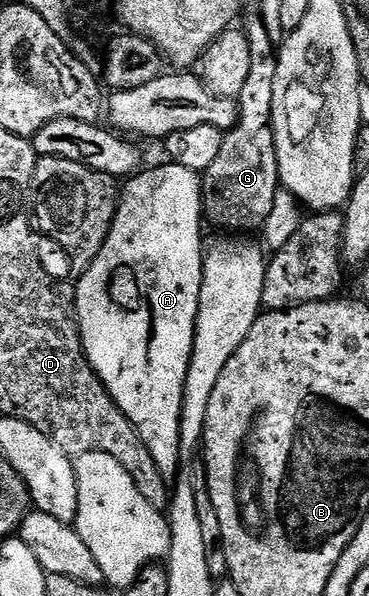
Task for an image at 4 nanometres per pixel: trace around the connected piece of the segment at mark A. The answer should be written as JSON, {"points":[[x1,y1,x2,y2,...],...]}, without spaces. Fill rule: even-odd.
{"points":[[164,165,154,170,142,169,124,183,107,240,97,259,75,282,75,293,81,343,91,368,127,420,131,420,147,444,155,464,159,464,163,476,166,480,173,480,183,466,179,434,183,384,187,380,187,368,193,351,203,280,203,182,196,170]]}

